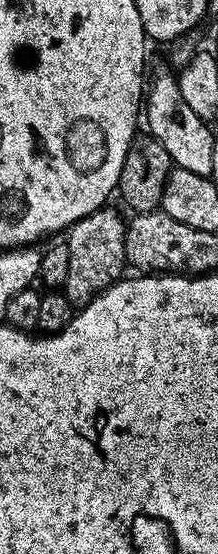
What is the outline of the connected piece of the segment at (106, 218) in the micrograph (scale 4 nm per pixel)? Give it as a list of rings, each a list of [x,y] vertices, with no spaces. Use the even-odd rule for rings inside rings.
[[[112,208],[95,210],[89,216],[77,220],[66,231],[67,275],[63,278],[62,293],[75,308],[88,306],[102,290],[124,277],[127,257],[125,256],[125,232],[127,222]]]

